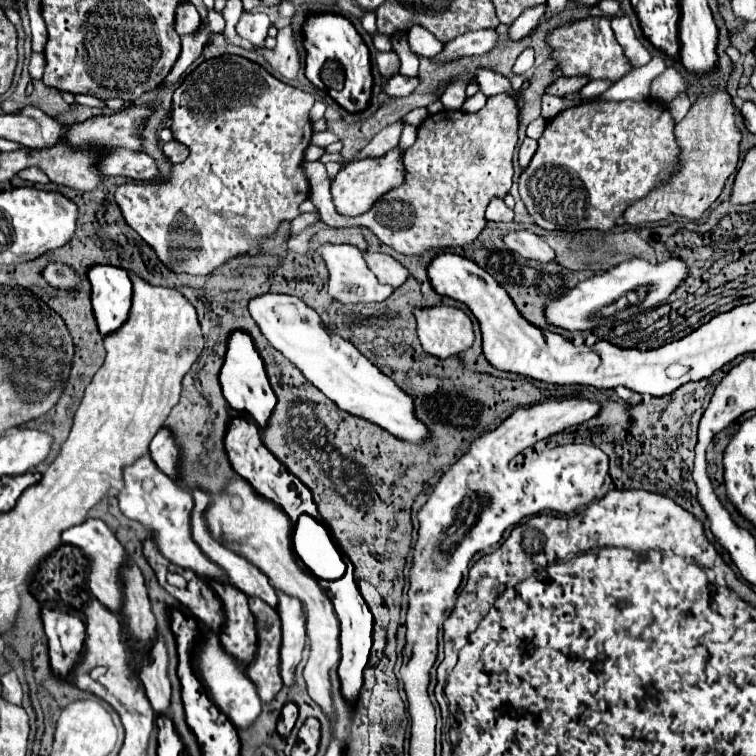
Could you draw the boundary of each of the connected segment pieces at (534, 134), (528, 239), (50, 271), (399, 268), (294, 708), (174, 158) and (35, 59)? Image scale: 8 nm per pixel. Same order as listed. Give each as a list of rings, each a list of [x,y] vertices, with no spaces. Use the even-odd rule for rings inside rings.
[[[536,118],[534,122],[528,124],[528,128],[526,128],[526,136],[538,140],[538,138],[542,136],[542,132],[544,132],[544,126],[546,126],[546,120],[544,120],[544,118]]]
[[[526,230],[506,234],[504,236],[504,242],[506,242],[506,246],[512,252],[516,252],[516,254],[520,254],[524,258],[530,258],[530,260],[552,262],[556,258],[556,252],[542,238],[538,238],[532,232],[526,232]]]
[[[48,264],[48,268],[44,270],[44,278],[52,284],[52,286],[58,286],[58,288],[76,288],[80,284],[80,276],[72,270],[72,268],[66,268],[62,264]]]
[[[364,252],[364,260],[366,260],[368,268],[374,272],[374,276],[378,278],[380,284],[390,284],[390,286],[398,288],[410,276],[410,272],[398,260],[394,260],[388,254],[370,254],[370,252]]]
[[[286,704],[282,708],[282,716],[280,716],[280,722],[278,722],[280,736],[288,736],[290,734],[290,730],[296,724],[296,718],[298,718],[298,704]]]
[[[176,140],[164,143],[162,150],[168,160],[173,164],[183,162],[189,154],[188,148],[186,148],[183,144],[176,142]]]
[[[32,54],[30,64],[28,64],[28,72],[32,76],[32,80],[40,80],[42,72],[44,72],[44,54]]]

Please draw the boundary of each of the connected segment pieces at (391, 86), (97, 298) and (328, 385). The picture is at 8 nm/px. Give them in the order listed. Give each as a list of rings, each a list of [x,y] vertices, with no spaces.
[[[394,74],[388,82],[382,84],[382,92],[390,98],[404,98],[412,94],[418,86],[418,78],[406,78],[402,74]]]
[[[92,266],[88,272],[92,282],[92,312],[100,336],[116,332],[130,312],[132,282],[122,268],[116,266]]]
[[[262,294],[250,300],[250,314],[268,342],[282,352],[320,392],[338,404],[340,410],[372,422],[396,438],[424,442],[428,428],[414,416],[414,404],[388,376],[384,376],[354,344],[324,328],[320,316],[300,298],[286,294]]]

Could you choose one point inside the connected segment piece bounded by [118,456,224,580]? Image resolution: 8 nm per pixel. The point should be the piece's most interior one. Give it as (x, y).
(148, 497)

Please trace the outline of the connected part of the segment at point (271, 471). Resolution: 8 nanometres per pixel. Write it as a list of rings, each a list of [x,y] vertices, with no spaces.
[[[238,416],[230,422],[228,426],[228,432],[226,432],[226,452],[230,456],[230,462],[236,470],[238,476],[242,476],[258,496],[274,502],[282,512],[286,512],[286,516],[290,518],[292,524],[296,524],[298,516],[300,514],[310,514],[314,518],[320,518],[318,516],[318,510],[316,510],[316,504],[312,500],[312,494],[310,490],[300,482],[296,480],[296,476],[292,476],[274,456],[272,452],[268,452],[262,444],[262,438],[260,438],[260,430],[246,418]]]

